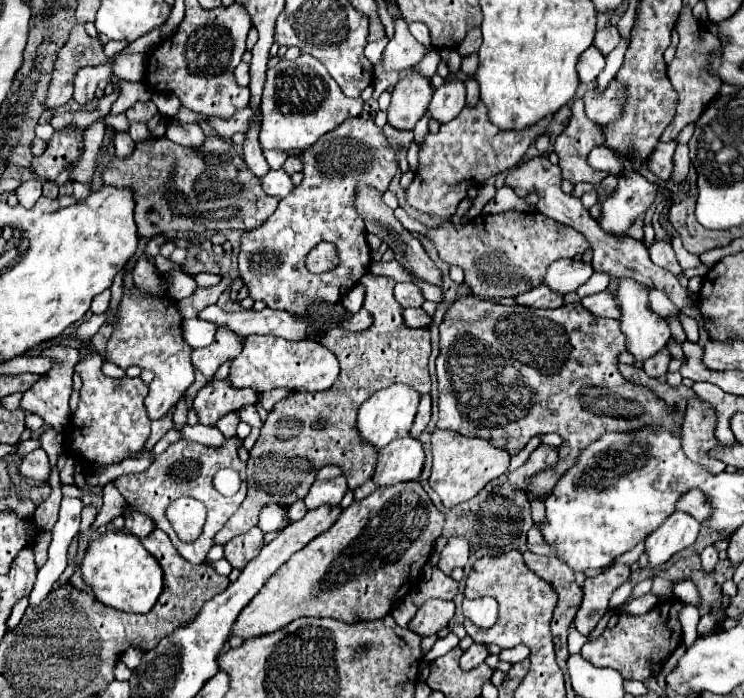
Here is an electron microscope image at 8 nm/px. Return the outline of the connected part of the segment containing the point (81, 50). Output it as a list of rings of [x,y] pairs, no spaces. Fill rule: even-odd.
[[[76,24],[70,32],[68,42],[58,54],[54,64],[54,76],[48,88],[46,106],[62,106],[72,98],[74,92],[74,74],[86,66],[104,64],[108,58],[102,52],[102,44],[98,38],[90,38],[82,24]]]

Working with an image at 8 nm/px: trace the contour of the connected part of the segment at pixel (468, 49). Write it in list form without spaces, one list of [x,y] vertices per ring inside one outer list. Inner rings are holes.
[[[476,26],[474,30],[470,30],[470,34],[466,34],[464,42],[458,44],[456,50],[460,52],[460,56],[468,56],[468,54],[476,52],[480,44],[482,44],[482,32],[480,32],[480,26]]]

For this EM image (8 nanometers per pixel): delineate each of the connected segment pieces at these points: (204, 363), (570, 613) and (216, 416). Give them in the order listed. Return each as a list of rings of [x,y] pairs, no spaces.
[[[222,326],[222,328],[218,328],[216,338],[210,346],[192,352],[192,364],[208,380],[212,380],[218,366],[222,366],[228,360],[234,360],[242,352],[244,342],[246,342],[246,338],[242,338],[242,334],[234,334],[234,332],[226,330],[226,326]]]
[[[524,552],[526,566],[536,572],[540,578],[546,578],[554,590],[558,592],[558,604],[554,608],[554,618],[550,624],[552,636],[554,636],[554,650],[556,650],[556,662],[566,674],[566,630],[572,626],[574,616],[578,612],[578,606],[582,604],[582,588],[574,580],[574,572],[558,558],[552,556],[538,556],[532,552]]]
[[[228,380],[208,382],[196,394],[196,414],[200,424],[214,426],[224,414],[236,412],[246,404],[256,404],[258,392],[252,388],[230,388]]]

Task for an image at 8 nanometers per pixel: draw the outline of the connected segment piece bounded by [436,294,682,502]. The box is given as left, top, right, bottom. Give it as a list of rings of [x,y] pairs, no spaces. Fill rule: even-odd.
[[[474,294],[460,296],[446,312],[440,324],[440,356],[436,360],[438,372],[438,428],[454,430],[468,438],[486,438],[496,446],[516,454],[532,436],[556,432],[564,438],[558,448],[560,462],[554,470],[542,471],[528,485],[528,500],[544,502],[556,486],[560,474],[574,466],[580,450],[596,442],[606,432],[630,432],[644,426],[666,426],[682,438],[682,426],[674,422],[674,408],[660,400],[650,388],[636,386],[618,372],[618,356],[626,350],[626,338],[618,320],[592,316],[582,304],[566,304],[556,310],[542,310],[530,306],[504,306],[480,300]]]

